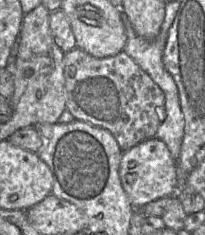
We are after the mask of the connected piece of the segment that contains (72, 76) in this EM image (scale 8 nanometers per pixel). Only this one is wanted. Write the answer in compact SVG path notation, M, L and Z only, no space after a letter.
M79 48L64 54L66 109L76 120L108 130L122 152L156 137L165 95L125 52L96 58Z

